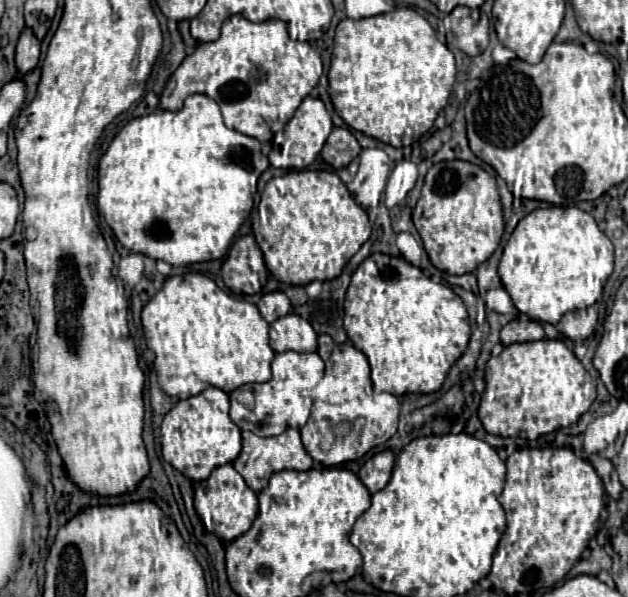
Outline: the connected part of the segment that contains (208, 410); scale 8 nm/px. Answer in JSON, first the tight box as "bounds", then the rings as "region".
{"bounds":[162,387,240,481],"region":[[[218,387],[178,401],[162,421],[162,457],[192,481],[204,481],[212,469],[232,463],[240,453],[240,429],[228,417],[228,393]]]}

